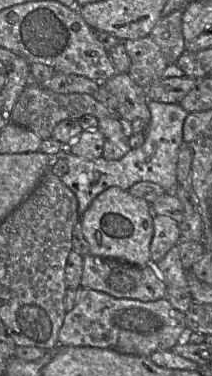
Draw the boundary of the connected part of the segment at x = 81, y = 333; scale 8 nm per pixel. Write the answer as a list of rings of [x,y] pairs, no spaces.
[[[76,289],[76,304],[65,315],[58,333],[59,347],[93,347],[111,350],[138,357],[149,357],[156,351],[171,351],[182,340],[186,340],[188,329],[185,314],[174,308],[166,299],[142,302],[136,299],[115,298],[92,289]]]

